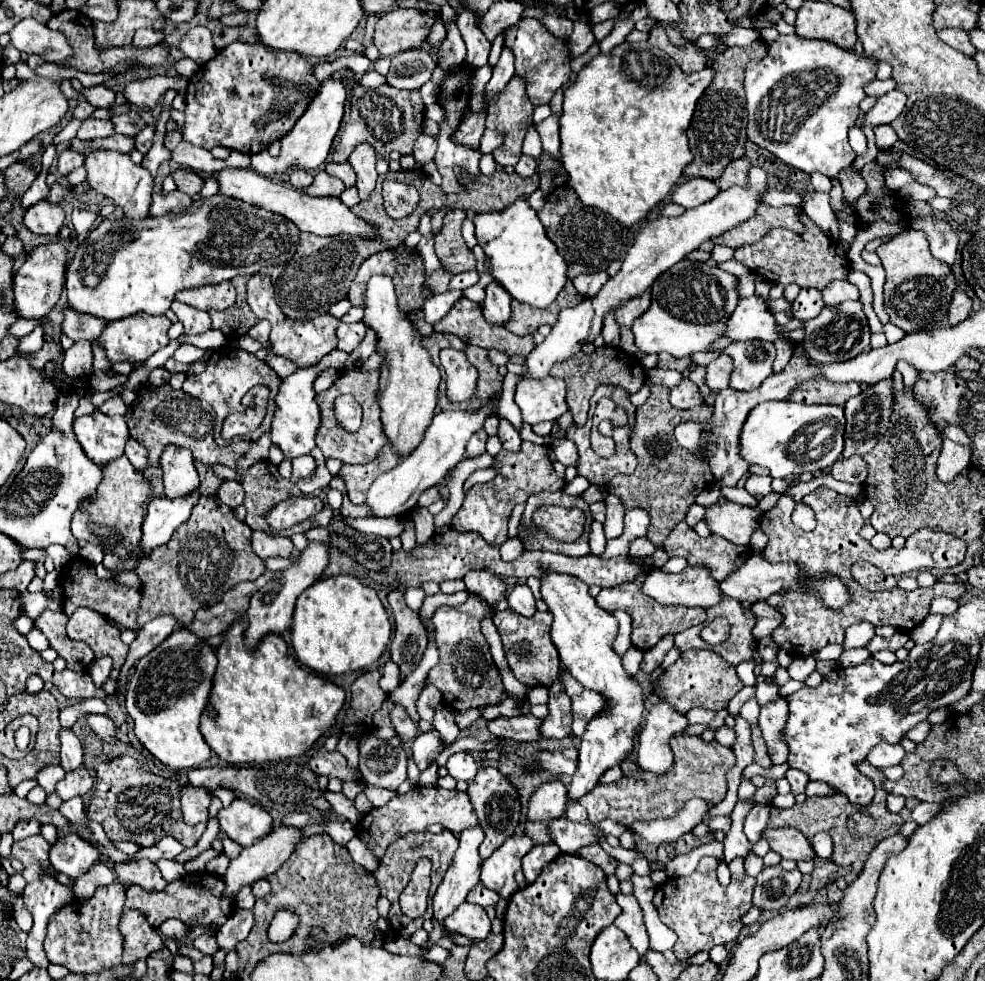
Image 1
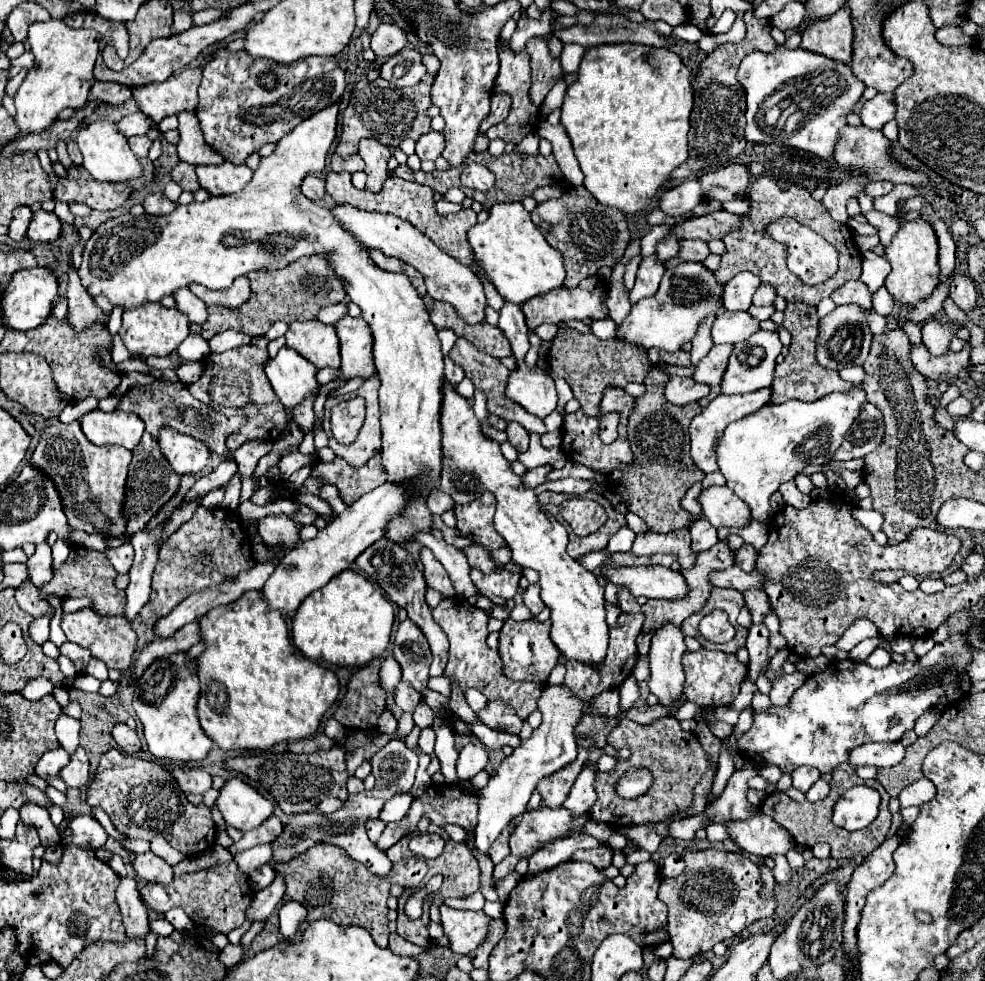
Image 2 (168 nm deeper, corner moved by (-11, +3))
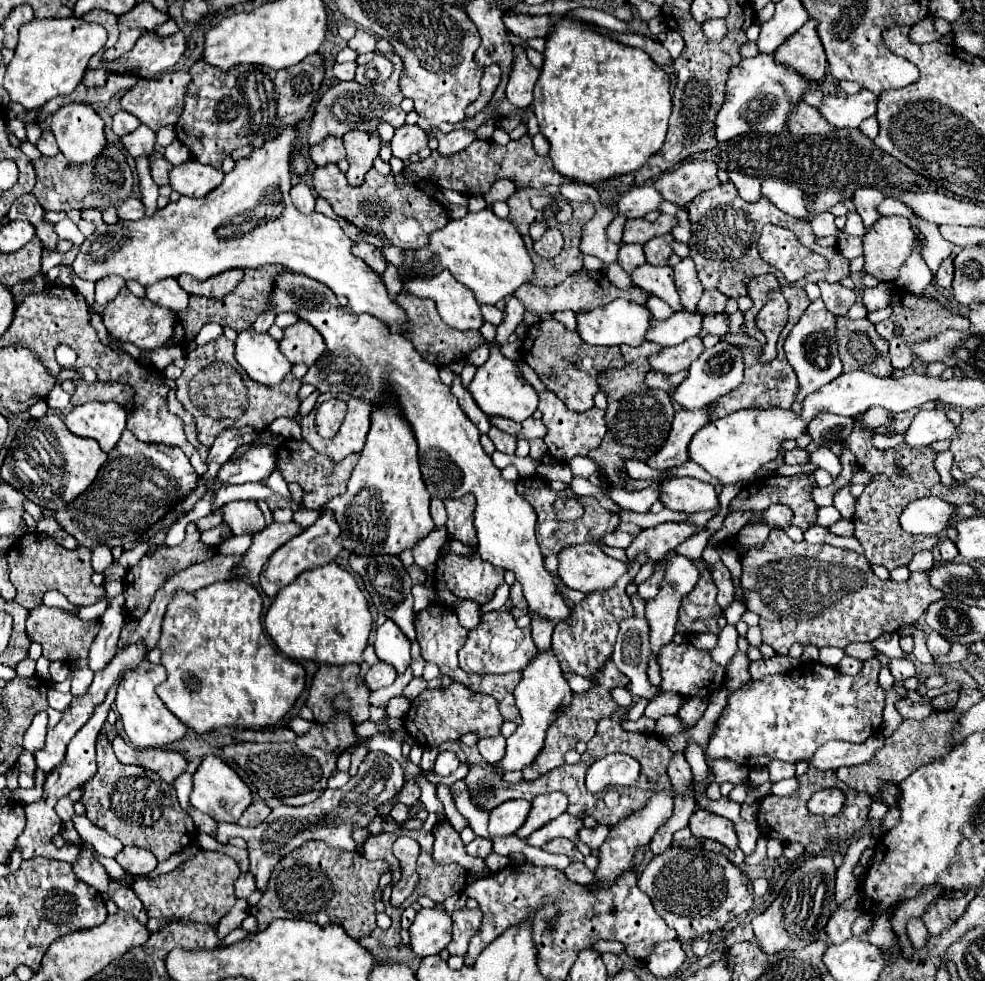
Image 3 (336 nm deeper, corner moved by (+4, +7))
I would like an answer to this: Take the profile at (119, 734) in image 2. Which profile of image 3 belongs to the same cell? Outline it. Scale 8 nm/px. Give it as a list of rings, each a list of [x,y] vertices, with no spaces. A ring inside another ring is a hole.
[[[120,736],[114,738],[112,748],[116,752],[116,758],[122,764],[134,764],[148,770],[154,770],[166,784],[174,786],[174,780],[186,772],[186,758],[172,750],[136,750],[130,744],[126,744]]]

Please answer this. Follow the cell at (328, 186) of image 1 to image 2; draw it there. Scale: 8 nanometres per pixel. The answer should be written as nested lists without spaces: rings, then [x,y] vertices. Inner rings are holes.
[[[329,172],[327,174],[327,194],[337,202],[337,204],[351,204],[359,210],[379,210],[379,212],[387,212],[387,214],[395,214],[407,222],[411,222],[419,232],[423,232],[429,240],[433,240],[435,246],[439,246],[443,252],[447,252],[449,256],[453,256],[455,260],[463,262],[463,264],[471,264],[473,256],[471,256],[471,246],[467,244],[467,230],[471,226],[475,226],[477,222],[477,214],[467,208],[461,210],[457,214],[437,214],[435,210],[435,202],[433,202],[433,190],[427,186],[421,186],[417,182],[407,182],[403,178],[397,176],[389,176],[385,182],[385,188],[379,194],[371,194],[369,190],[357,190],[351,184],[351,174],[349,172]]]

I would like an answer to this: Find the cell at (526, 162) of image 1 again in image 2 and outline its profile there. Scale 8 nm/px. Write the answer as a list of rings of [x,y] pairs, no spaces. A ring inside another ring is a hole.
[[[533,132],[531,136],[525,136],[525,138],[517,144],[517,152],[537,154],[537,152],[539,152],[539,134],[537,134],[537,132]]]

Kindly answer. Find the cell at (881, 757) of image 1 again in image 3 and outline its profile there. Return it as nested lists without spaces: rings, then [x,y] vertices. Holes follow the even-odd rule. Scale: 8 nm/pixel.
[[[876,734],[868,738],[866,742],[852,744],[844,740],[832,740],[818,748],[816,756],[812,758],[812,766],[820,770],[836,770],[840,766],[856,766],[856,764],[866,764],[874,758],[874,754],[884,746],[884,736]]]

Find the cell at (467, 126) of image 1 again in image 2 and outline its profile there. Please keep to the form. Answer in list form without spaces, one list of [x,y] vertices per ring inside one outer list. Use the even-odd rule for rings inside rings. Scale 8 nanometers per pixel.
[[[493,94],[493,96],[491,96],[491,112],[489,112],[489,116],[483,120],[481,132],[485,132],[485,130],[489,130],[491,126],[503,122],[505,116],[509,114],[509,106],[511,106],[511,98],[507,98],[505,94]]]

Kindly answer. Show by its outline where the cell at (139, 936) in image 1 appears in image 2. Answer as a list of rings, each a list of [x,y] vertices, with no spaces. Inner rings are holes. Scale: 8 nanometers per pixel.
[[[123,876],[115,896],[117,896],[119,910],[123,914],[123,924],[127,928],[127,936],[131,936],[131,938],[147,936],[151,932],[149,922],[147,922],[147,908],[137,892],[135,880],[131,876]]]

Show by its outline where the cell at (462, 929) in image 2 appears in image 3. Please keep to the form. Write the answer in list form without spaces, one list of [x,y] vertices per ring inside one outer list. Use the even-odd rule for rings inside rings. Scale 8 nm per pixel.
[[[422,908],[416,912],[410,936],[410,948],[418,956],[440,954],[440,950],[444,950],[452,940],[452,918],[442,908]]]

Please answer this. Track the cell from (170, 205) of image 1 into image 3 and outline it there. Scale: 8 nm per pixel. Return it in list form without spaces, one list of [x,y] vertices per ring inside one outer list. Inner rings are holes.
[[[128,198],[122,202],[122,206],[118,206],[118,218],[120,220],[138,220],[144,214],[146,214],[146,208],[140,202],[140,198]]]

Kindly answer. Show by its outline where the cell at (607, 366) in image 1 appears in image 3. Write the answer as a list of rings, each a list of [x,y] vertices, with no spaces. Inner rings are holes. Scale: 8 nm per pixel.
[[[542,320],[530,326],[522,346],[524,362],[540,376],[550,392],[554,392],[572,412],[586,412],[594,406],[594,394],[598,392],[598,376],[610,368],[624,368],[620,348],[614,346],[590,346],[584,344],[576,332],[566,330],[562,322]]]

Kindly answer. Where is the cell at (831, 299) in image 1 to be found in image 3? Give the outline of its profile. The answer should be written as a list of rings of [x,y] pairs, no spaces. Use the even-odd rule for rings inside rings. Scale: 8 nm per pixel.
[[[818,282],[822,290],[822,300],[828,306],[828,310],[836,316],[846,316],[846,312],[854,306],[856,294],[854,290],[844,288],[842,284],[830,284],[830,282]]]

